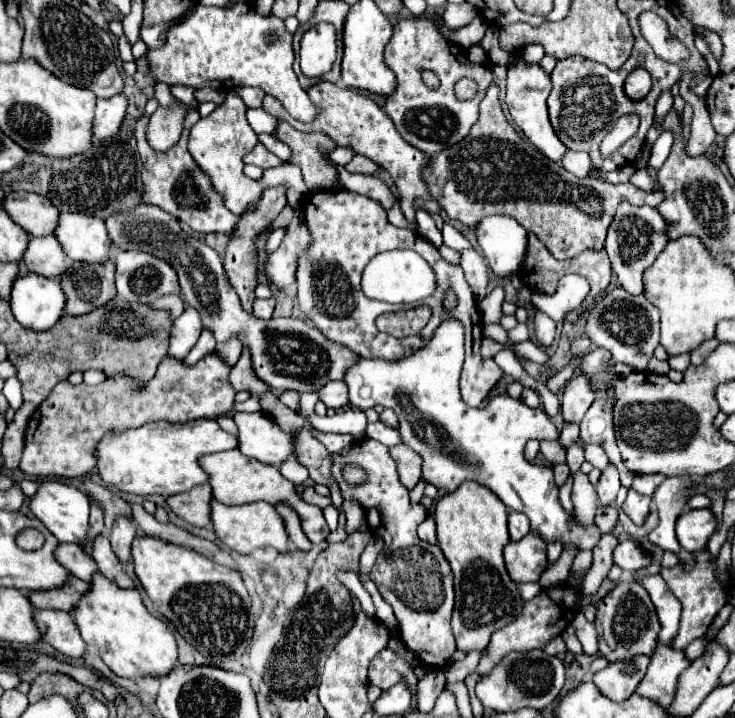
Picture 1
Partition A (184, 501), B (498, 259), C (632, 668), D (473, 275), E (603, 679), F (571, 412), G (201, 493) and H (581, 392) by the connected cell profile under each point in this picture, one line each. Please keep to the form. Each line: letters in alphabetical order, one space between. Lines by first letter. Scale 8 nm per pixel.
A G
B
C E
D
F H

